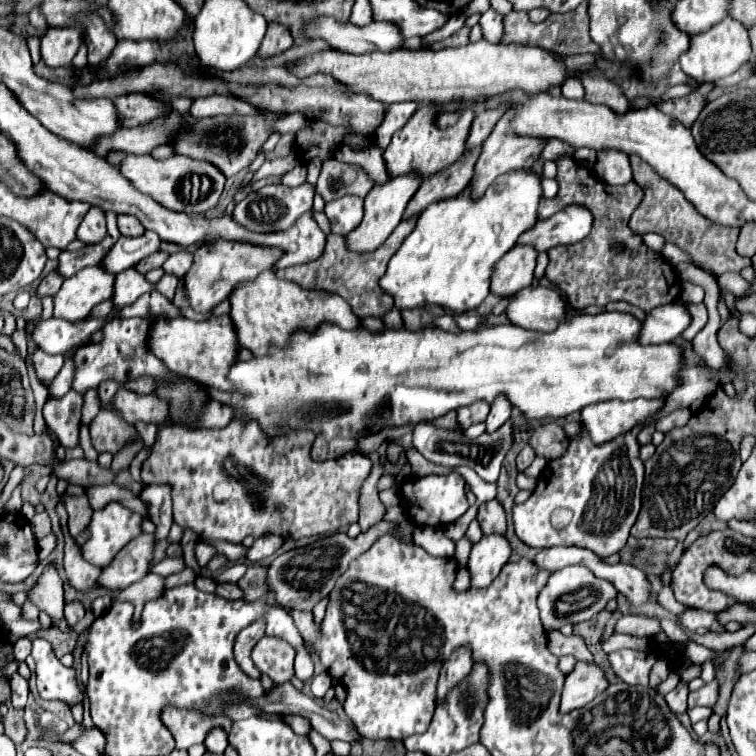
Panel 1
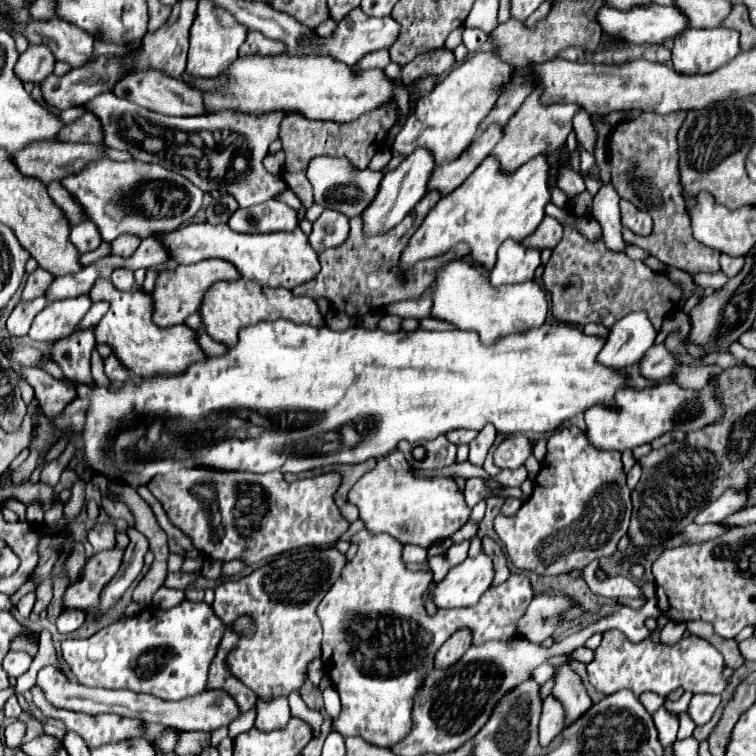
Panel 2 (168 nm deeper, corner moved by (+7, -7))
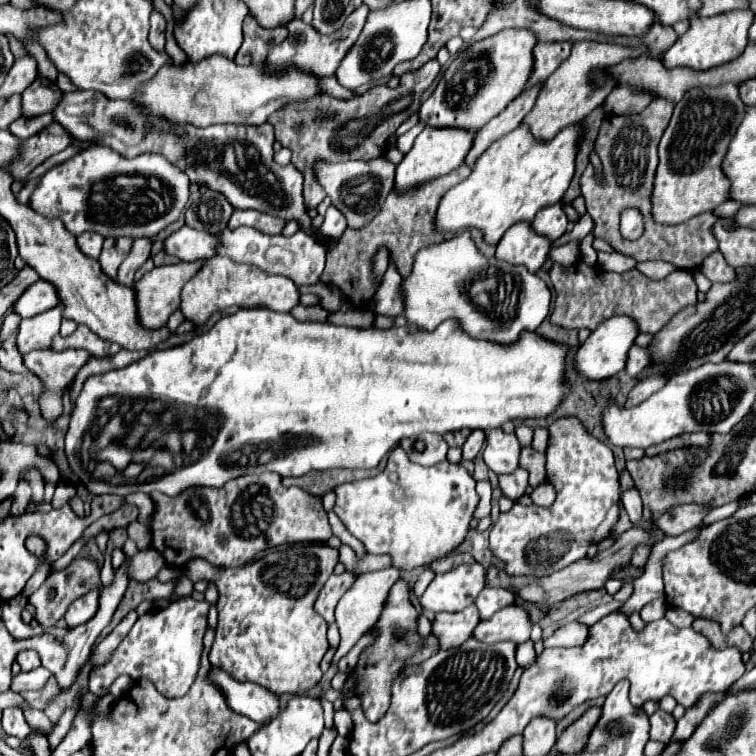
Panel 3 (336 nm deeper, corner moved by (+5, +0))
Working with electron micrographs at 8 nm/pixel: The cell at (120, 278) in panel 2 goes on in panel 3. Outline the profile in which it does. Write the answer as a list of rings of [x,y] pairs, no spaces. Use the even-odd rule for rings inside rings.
[[[126,236],[108,237],[104,240],[104,248],[102,248],[98,262],[106,276],[110,278],[116,276],[116,270],[122,264],[122,260],[128,256],[132,243],[133,240]]]

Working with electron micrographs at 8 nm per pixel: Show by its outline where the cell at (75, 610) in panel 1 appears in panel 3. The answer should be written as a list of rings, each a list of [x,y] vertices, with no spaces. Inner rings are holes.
[[[94,588],[86,596],[80,596],[78,600],[74,600],[64,616],[64,620],[68,622],[68,628],[76,628],[88,622],[98,610],[98,598],[100,598],[100,588]]]

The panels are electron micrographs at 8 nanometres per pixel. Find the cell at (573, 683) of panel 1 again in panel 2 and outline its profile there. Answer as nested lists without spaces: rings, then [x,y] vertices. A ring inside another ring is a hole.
[[[548,695],[544,699],[540,717],[540,743],[548,745],[564,729],[564,723],[566,723],[566,711],[562,703],[554,695]]]

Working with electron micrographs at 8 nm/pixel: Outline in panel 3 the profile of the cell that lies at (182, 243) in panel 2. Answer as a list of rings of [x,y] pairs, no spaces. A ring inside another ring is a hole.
[[[228,228],[222,230],[222,234],[216,234],[220,240],[220,252],[222,256],[232,258],[234,262],[246,262],[262,268],[264,272],[270,274],[280,274],[290,278],[296,286],[308,286],[316,284],[322,276],[324,270],[324,260],[326,260],[326,250],[312,234],[306,232],[296,232],[294,236],[286,238],[282,234],[278,236],[262,236],[262,232],[254,232],[254,228],[236,228],[230,232]]]

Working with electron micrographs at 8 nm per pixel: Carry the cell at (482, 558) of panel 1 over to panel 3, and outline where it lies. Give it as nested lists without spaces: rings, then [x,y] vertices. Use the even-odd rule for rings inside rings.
[[[462,564],[442,576],[434,576],[420,598],[420,608],[432,614],[460,612],[476,600],[484,588],[486,570],[480,564]]]

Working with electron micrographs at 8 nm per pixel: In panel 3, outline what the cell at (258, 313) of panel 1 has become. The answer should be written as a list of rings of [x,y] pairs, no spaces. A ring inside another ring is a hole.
[[[226,256],[206,260],[180,292],[180,312],[194,324],[204,324],[214,312],[230,306],[252,308],[258,304],[264,304],[274,312],[290,312],[298,304],[298,290],[286,276],[272,276],[260,268],[228,260]]]

